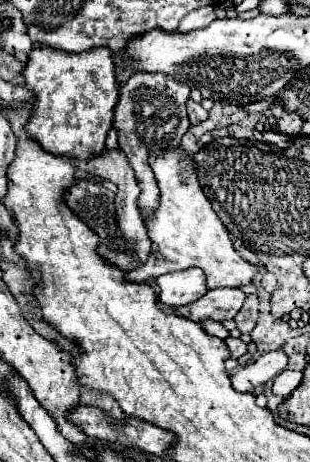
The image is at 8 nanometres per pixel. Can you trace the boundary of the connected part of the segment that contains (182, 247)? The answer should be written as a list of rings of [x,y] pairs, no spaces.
[[[167,149],[159,155],[149,157],[149,167],[155,173],[161,197],[155,213],[145,219],[147,235],[151,239],[151,253],[143,267],[127,273],[129,281],[147,281],[149,277],[159,277],[163,273],[175,273],[189,267],[203,269],[207,277],[207,287],[241,287],[249,285],[257,269],[247,263],[233,247],[233,241],[211,207],[211,201],[205,197],[191,153],[185,149]]]

